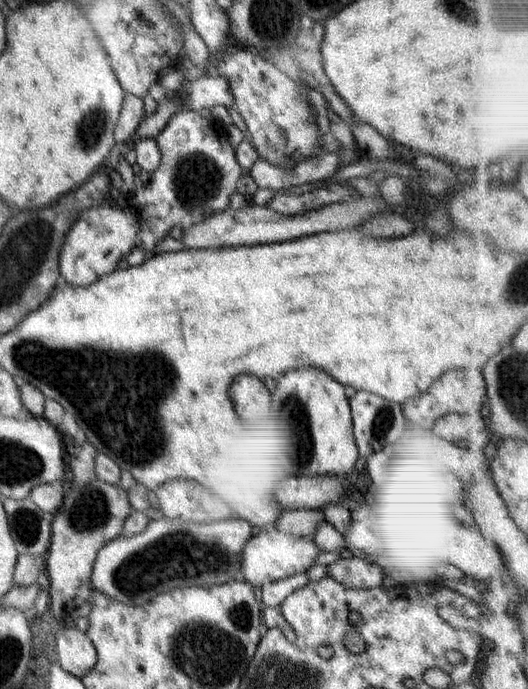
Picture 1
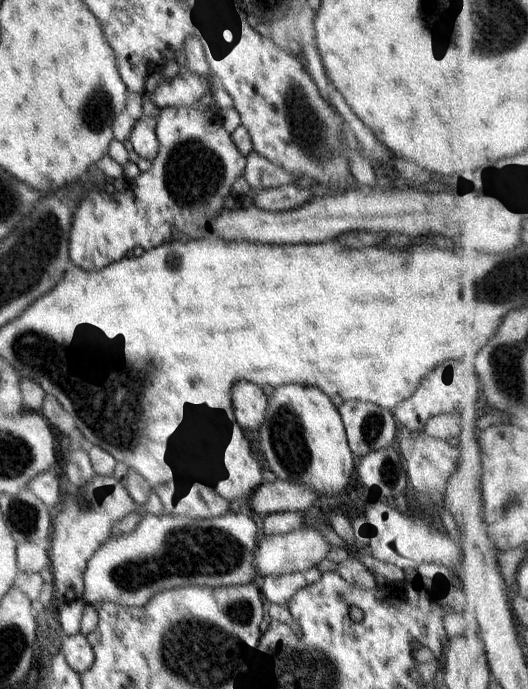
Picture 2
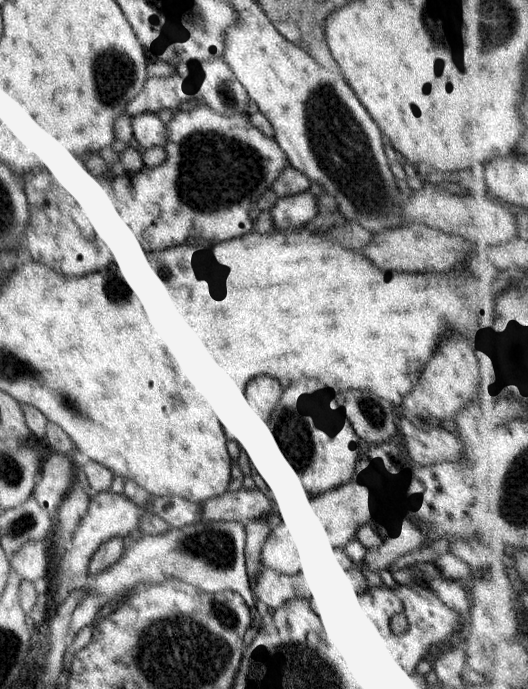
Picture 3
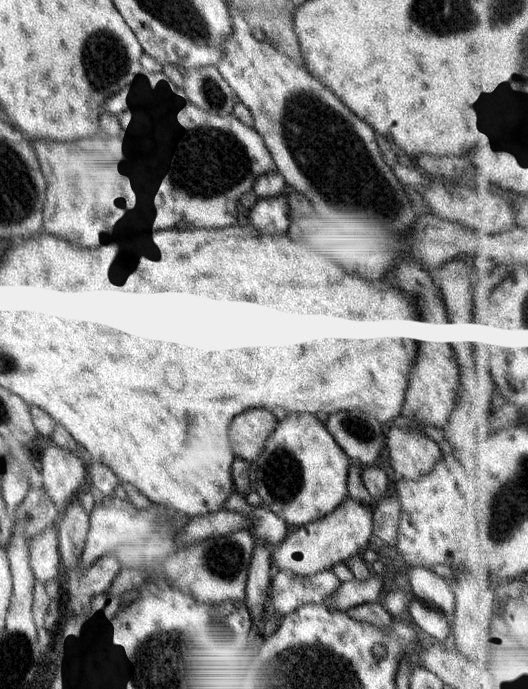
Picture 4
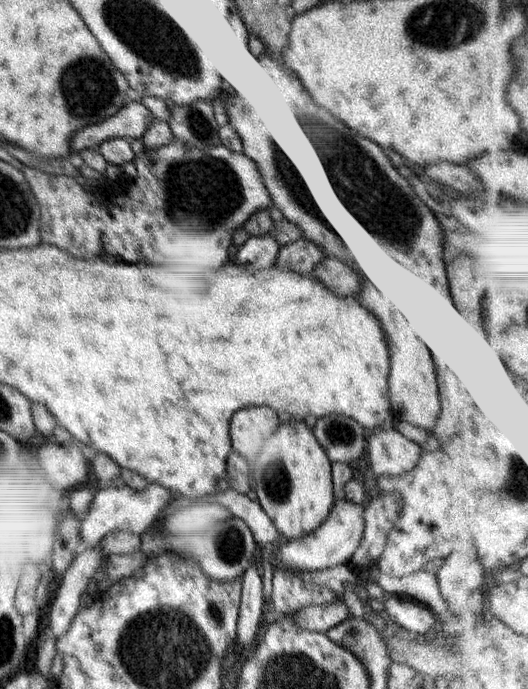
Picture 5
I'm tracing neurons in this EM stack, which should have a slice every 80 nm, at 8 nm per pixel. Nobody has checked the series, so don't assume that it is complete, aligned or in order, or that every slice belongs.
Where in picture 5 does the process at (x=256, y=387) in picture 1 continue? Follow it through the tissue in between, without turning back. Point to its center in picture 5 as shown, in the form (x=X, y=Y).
(x=250, y=428)

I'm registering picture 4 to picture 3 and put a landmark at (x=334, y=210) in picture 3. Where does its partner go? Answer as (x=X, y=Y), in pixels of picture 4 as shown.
(x=317, y=205)

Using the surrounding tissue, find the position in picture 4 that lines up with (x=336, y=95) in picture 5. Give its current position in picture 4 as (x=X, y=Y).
(x=336, y=84)

